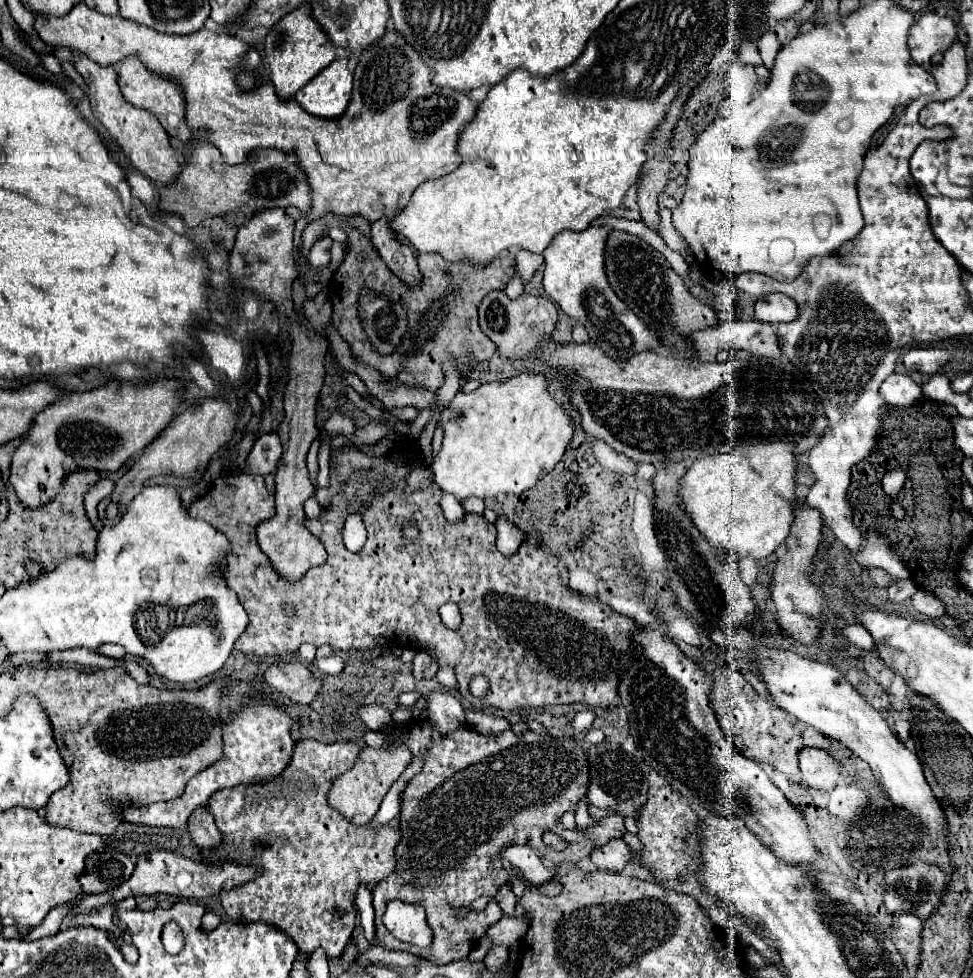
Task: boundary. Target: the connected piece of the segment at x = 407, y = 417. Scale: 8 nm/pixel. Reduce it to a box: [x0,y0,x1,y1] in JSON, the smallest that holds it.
[388,407,419,421]

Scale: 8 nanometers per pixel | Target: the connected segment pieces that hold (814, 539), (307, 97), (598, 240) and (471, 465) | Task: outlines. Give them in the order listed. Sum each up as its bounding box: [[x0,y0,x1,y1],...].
[[772,498,824,644],[294,58,352,118],[542,228,662,360],[432,374,572,502]]

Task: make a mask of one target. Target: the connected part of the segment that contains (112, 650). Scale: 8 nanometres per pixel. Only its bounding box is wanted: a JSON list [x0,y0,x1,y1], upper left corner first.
[98,644,126,658]

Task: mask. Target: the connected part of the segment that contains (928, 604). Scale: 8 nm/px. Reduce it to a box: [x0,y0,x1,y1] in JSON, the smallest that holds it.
[912,590,946,618]

